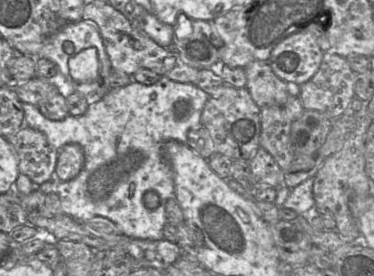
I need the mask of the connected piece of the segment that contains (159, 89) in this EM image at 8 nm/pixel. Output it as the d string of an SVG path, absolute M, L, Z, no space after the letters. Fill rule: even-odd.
M161 77L152 85L132 81L121 88L110 88L101 99L90 103L83 115L68 115L60 121L44 117L39 106L22 103L22 107L26 127L42 132L58 152L68 144L78 144L84 151L85 162L80 173L69 181L58 179L57 194L65 214L83 222L102 216L114 222L122 234L130 239L158 241L164 238L166 203L175 199L174 176L164 157L164 144L169 141L187 144L189 130L202 125L201 115L208 99L209 95L193 84ZM148 191L155 191L159 195L159 205L155 209L148 209L144 204L143 197Z

